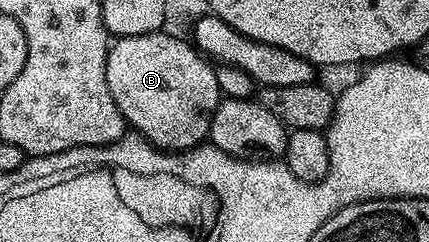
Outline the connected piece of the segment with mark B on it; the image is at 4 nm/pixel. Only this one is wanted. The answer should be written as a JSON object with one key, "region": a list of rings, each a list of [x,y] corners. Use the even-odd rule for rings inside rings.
{"region":[[[165,32],[111,41],[106,51],[106,79],[108,92],[112,92],[112,100],[116,100],[127,127],[167,152],[185,152],[203,145],[210,136],[212,116],[224,98],[215,67],[185,37]]]}

